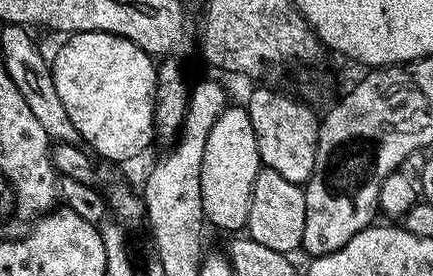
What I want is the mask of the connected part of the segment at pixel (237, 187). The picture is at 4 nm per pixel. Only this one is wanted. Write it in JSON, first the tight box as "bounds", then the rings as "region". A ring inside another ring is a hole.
{"bounds":[201,104,262,231],"region":[[[230,104],[215,121],[215,127],[211,127],[211,135],[207,135],[207,147],[203,147],[203,171],[201,172],[201,194],[203,195],[203,211],[206,222],[217,229],[233,229],[229,231],[241,231],[249,224],[249,212],[251,211],[251,191],[255,187],[255,179],[262,171],[261,156],[259,155],[259,143],[255,143],[255,127],[251,127],[251,115],[248,108]]]}

